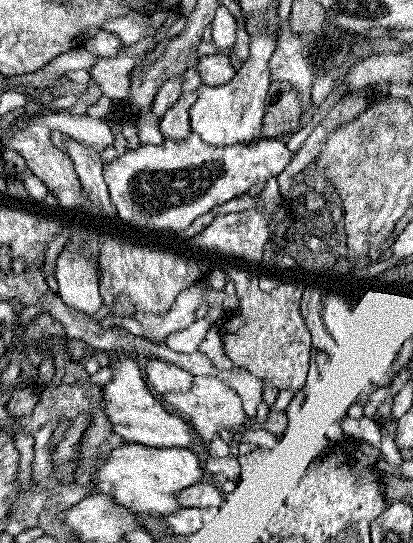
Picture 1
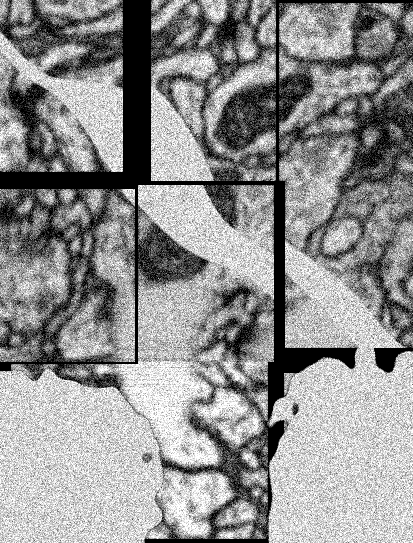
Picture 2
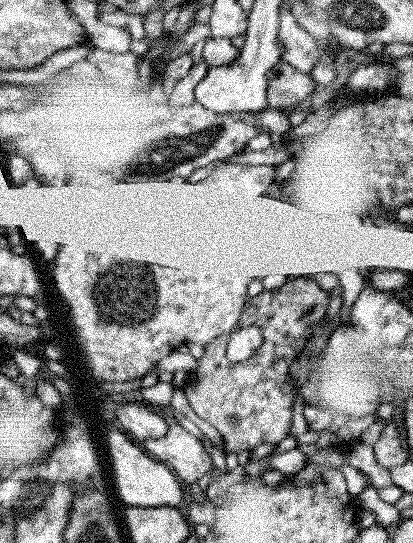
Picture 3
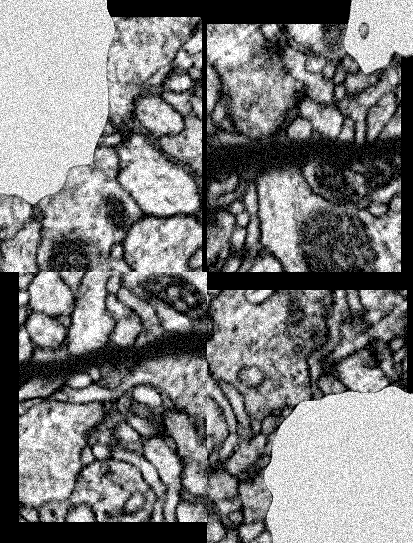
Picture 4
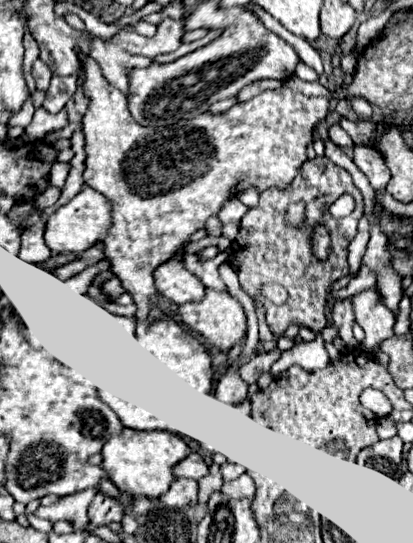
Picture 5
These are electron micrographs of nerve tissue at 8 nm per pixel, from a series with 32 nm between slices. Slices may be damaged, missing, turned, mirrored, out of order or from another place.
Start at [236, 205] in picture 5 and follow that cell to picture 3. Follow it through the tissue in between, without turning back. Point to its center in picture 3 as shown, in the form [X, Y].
[176, 360]

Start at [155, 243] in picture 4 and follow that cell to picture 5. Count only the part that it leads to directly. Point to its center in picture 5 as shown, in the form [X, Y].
[140, 460]

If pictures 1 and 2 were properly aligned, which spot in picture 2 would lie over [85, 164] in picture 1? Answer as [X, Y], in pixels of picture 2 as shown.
[187, 105]

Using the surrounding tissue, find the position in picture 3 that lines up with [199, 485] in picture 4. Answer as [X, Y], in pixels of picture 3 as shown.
[382, 278]

